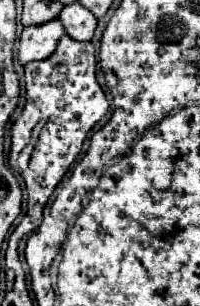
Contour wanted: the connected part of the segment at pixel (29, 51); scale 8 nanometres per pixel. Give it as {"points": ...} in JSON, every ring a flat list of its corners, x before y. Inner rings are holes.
{"points":[[59,20,41,24,41,28,23,28,19,40,19,62,25,66,29,62,49,58,63,34,65,30,61,28]]}

